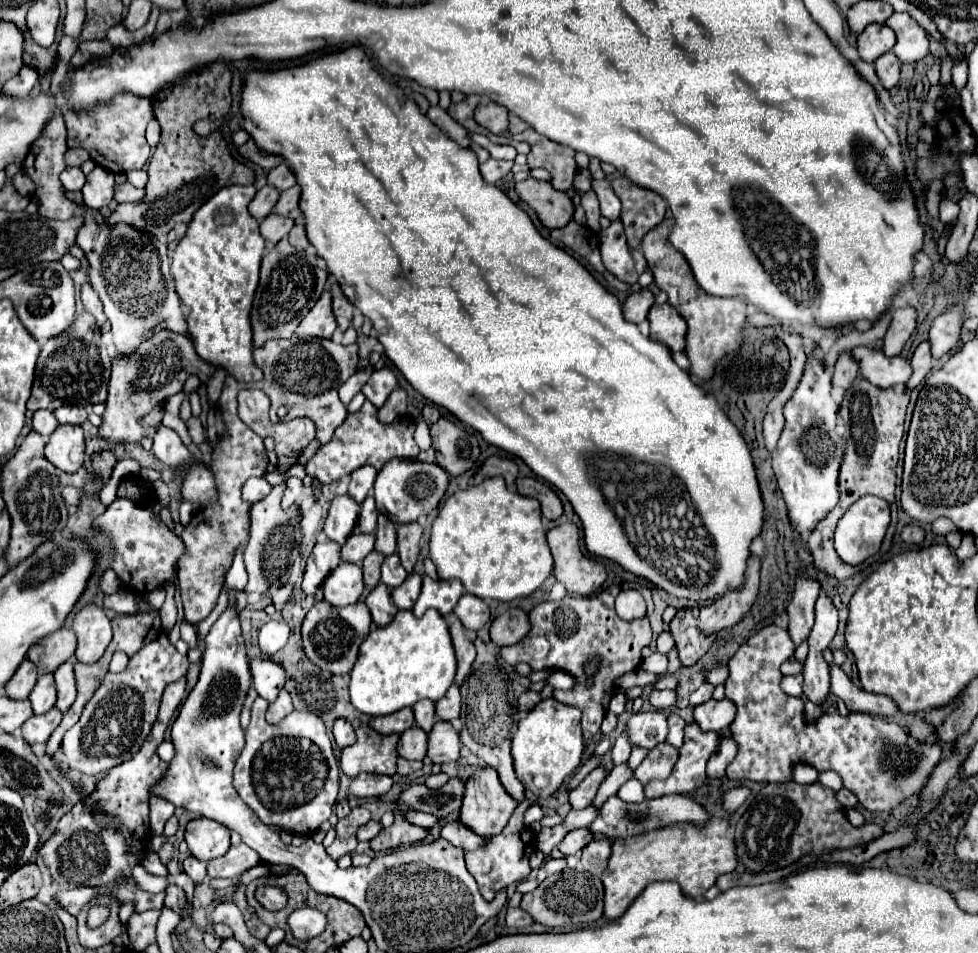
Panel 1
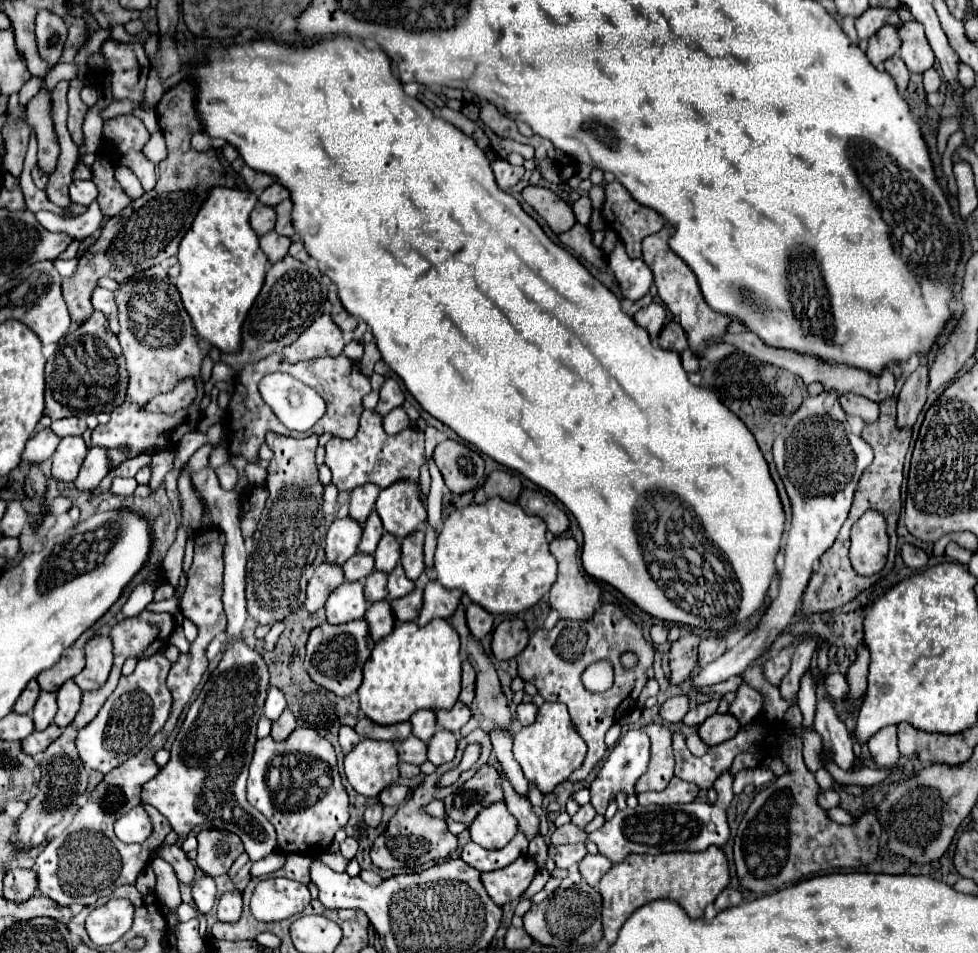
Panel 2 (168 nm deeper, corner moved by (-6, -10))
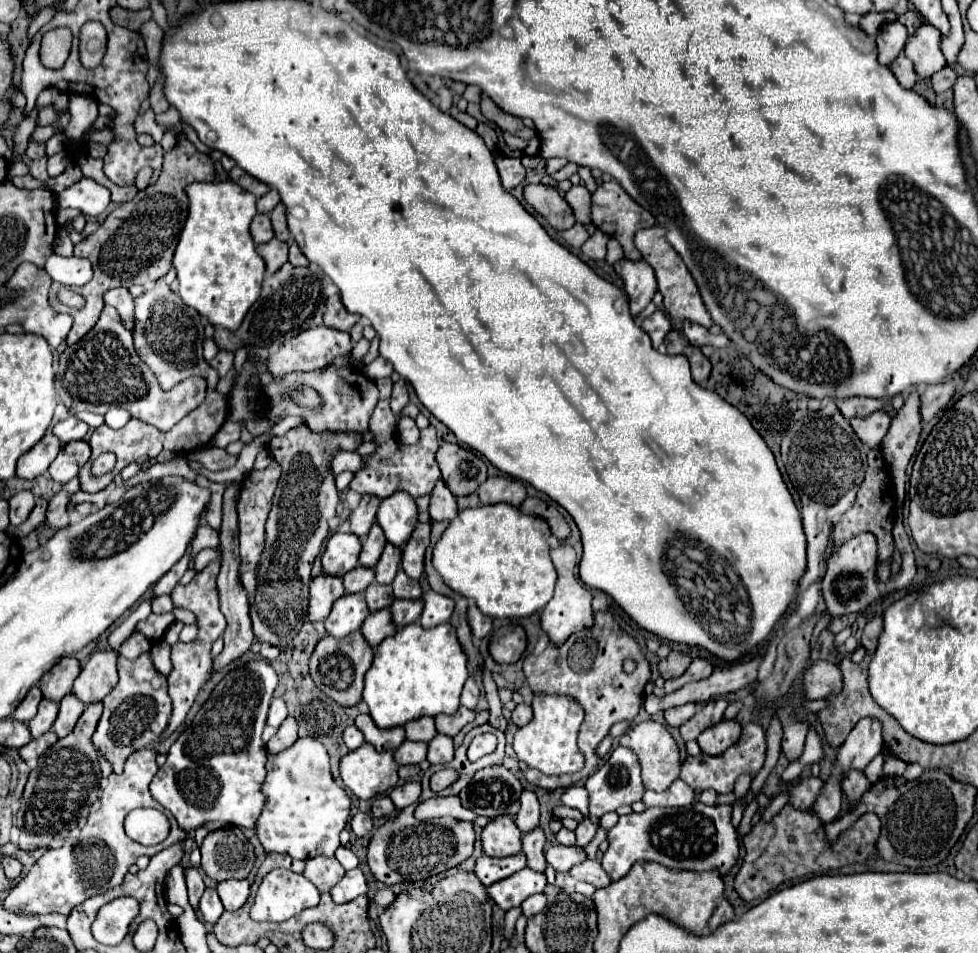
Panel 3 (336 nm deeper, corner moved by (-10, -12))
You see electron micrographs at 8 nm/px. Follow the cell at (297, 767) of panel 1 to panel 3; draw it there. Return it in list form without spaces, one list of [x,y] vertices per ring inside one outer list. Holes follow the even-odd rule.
[[[302,737],[292,747],[282,753],[268,753],[266,761],[266,779],[262,783],[262,793],[266,797],[266,805],[258,819],[258,839],[266,853],[286,853],[294,859],[310,859],[318,855],[334,855],[340,847],[340,833],[350,819],[350,797],[342,787],[336,785],[330,771],[330,757],[326,747],[314,737]]]

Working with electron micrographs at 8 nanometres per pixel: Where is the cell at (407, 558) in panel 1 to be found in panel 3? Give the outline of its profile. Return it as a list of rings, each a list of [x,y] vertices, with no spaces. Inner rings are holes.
[[[418,523],[410,541],[402,549],[402,569],[408,577],[420,579],[424,573],[424,551],[430,545],[430,523]]]

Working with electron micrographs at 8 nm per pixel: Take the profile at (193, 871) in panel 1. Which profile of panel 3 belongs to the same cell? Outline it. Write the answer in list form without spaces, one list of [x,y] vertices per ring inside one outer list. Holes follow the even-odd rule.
[[[206,889],[200,899],[200,913],[202,913],[204,921],[216,923],[218,917],[222,915],[222,911],[224,911],[224,907],[222,907],[222,901],[220,901],[216,889]]]

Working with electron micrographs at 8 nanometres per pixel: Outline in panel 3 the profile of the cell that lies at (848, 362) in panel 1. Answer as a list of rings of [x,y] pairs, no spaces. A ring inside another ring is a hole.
[[[874,411],[870,417],[852,417],[850,425],[868,447],[874,447],[884,439],[890,427],[890,417],[886,411]]]

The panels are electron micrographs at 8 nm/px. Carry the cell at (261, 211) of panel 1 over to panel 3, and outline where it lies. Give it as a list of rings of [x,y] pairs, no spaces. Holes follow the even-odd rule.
[[[256,215],[254,221],[252,221],[252,225],[250,225],[250,233],[252,233],[254,243],[266,243],[266,241],[270,241],[274,237],[270,217],[268,215]]]

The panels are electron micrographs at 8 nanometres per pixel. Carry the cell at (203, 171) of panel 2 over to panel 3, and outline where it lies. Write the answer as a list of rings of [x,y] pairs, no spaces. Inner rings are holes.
[[[180,133],[174,149],[164,153],[164,165],[162,165],[162,173],[158,181],[148,185],[144,191],[138,191],[130,203],[116,207],[106,217],[106,221],[92,235],[88,235],[88,239],[84,239],[82,243],[74,247],[76,257],[86,257],[92,263],[94,279],[74,289],[86,301],[86,305],[80,309],[62,307],[58,299],[58,291],[62,287],[58,283],[52,283],[50,287],[52,307],[60,313],[72,315],[74,319],[74,325],[68,333],[68,343],[82,339],[94,327],[104,307],[102,295],[106,289],[150,285],[168,273],[168,269],[172,267],[172,257],[178,245],[178,237],[182,233],[182,225],[186,223],[186,217],[188,217],[186,185],[198,183],[198,181],[214,181],[214,179],[216,179],[216,169],[212,159],[208,155],[198,153],[196,147],[188,141],[188,137]]]

